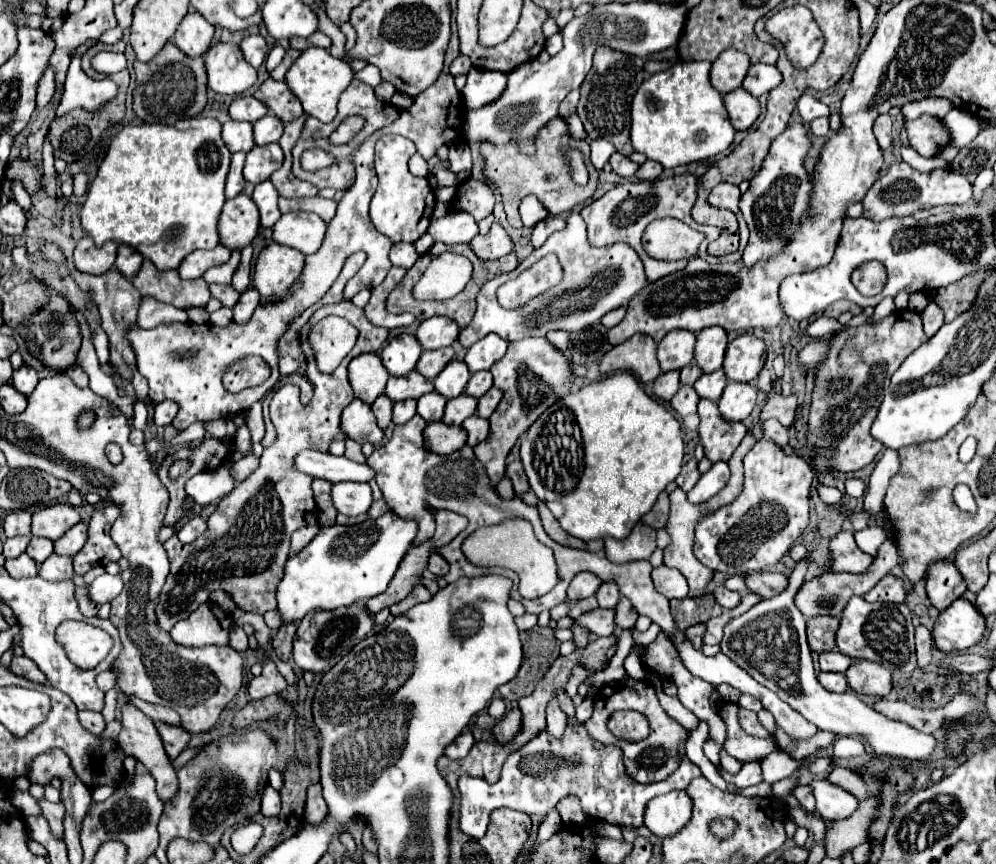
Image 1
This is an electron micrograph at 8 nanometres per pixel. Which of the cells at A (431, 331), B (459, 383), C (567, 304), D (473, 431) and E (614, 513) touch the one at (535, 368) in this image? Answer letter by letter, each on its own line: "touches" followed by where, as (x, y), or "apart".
A: apart
B: apart
C: touches (528, 336)
D: touches (487, 434)
E: touches (539, 416)

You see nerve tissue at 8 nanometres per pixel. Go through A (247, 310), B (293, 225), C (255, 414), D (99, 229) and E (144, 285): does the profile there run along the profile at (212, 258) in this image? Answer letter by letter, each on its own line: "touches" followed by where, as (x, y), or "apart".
A: apart
B: apart
C: apart
D: touches (193, 250)
E: touches (185, 278)

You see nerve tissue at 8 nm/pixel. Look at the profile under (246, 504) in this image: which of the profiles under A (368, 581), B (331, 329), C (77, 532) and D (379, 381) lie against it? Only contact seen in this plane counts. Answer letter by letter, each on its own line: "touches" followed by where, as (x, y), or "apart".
A: touches (278, 583)
B: touches (351, 348)
C: apart
D: touches (348, 373)

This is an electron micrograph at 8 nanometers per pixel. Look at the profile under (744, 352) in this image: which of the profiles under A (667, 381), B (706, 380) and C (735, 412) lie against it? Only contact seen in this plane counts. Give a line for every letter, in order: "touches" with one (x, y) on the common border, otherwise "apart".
A: apart
B: touches (724, 373)
C: touches (740, 382)

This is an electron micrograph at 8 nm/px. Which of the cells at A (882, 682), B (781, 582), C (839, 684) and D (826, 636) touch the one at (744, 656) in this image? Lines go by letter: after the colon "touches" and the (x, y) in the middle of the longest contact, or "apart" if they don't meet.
A: touches (854, 691)
B: touches (773, 596)
C: touches (828, 689)
D: touches (806, 636)

